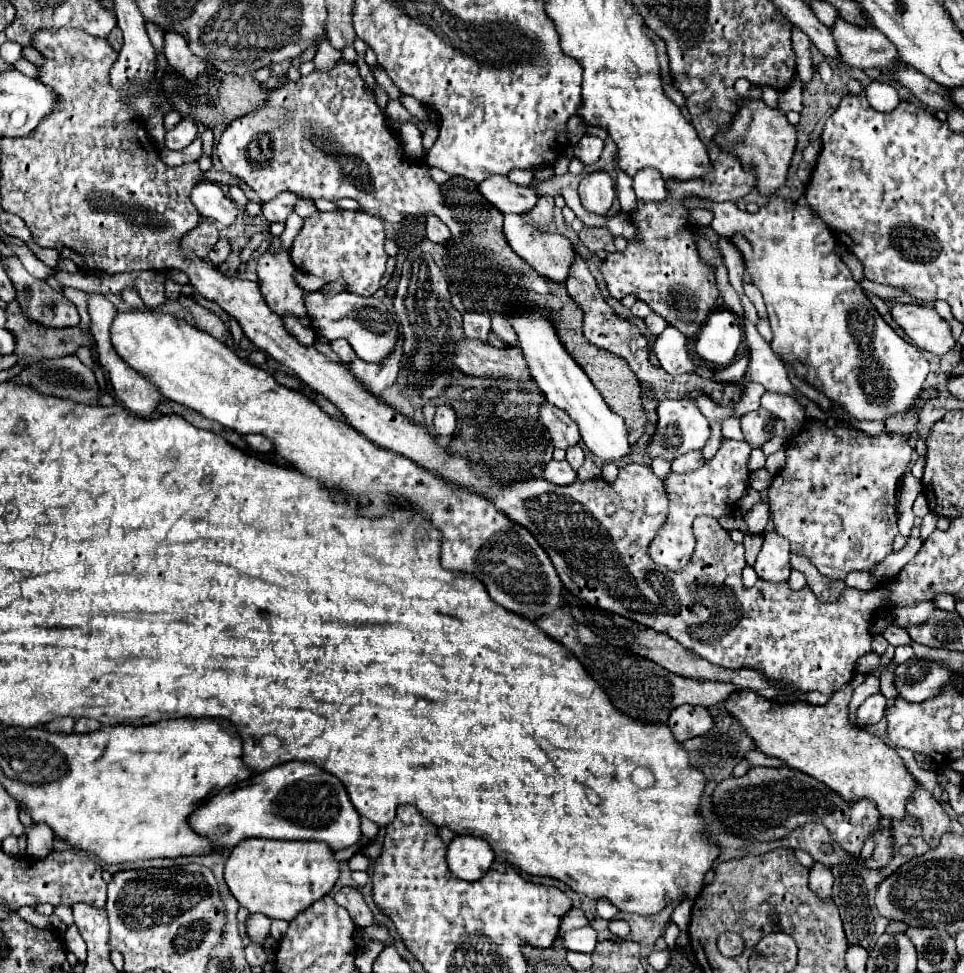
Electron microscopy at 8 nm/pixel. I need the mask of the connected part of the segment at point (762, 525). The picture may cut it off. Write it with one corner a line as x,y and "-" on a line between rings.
766,500
754,504
754,508
744,516
752,534
762,534
766,530
768,518
770,518
770,504

